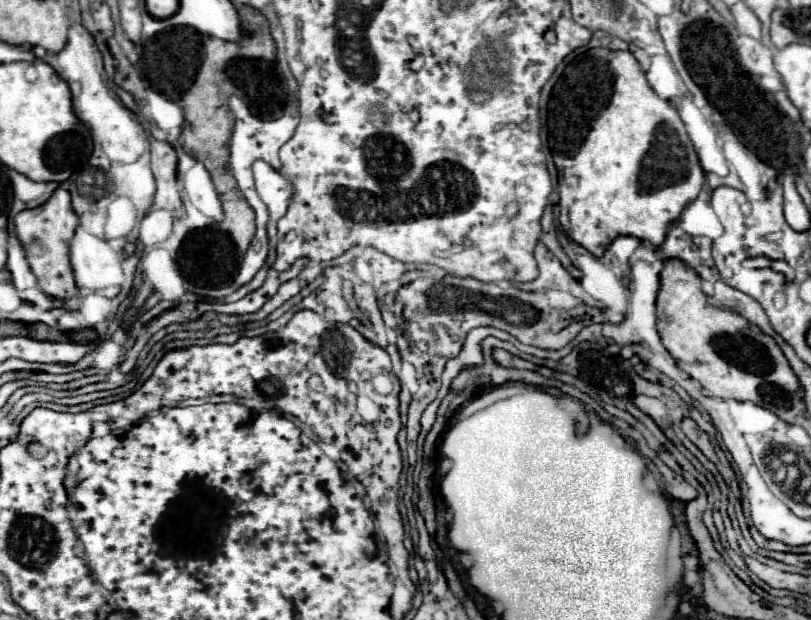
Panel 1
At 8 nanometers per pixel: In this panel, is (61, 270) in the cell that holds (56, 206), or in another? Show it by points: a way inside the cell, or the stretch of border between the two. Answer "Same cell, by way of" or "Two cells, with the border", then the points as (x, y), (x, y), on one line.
Same cell, by way of (52, 238)

